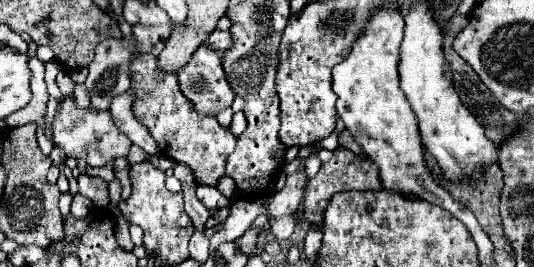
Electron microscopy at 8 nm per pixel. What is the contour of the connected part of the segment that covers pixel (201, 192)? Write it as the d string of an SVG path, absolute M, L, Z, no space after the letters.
M197 186L197 198L207 206L207 208L227 208L231 204L229 198L225 198L215 186Z

